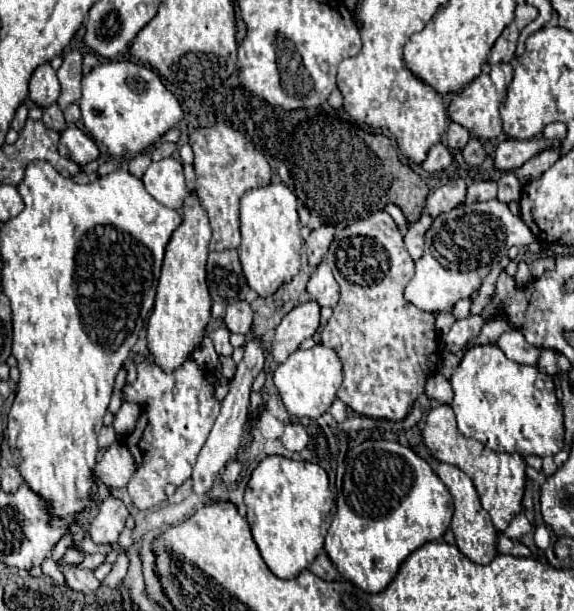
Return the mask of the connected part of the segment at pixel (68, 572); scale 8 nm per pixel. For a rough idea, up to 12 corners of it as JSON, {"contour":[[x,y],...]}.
{"contour":[[59,565],[67,585],[75,591],[95,593],[101,583],[93,571]]}

